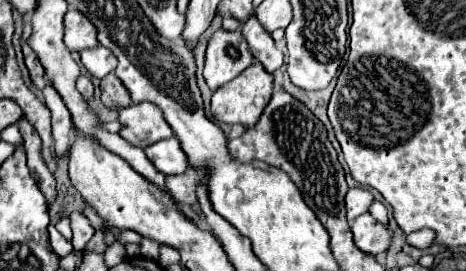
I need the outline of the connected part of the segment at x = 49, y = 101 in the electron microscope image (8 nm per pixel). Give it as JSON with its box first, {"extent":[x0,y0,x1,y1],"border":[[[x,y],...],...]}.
{"extent":[42,84,72,154],"border":[[[46,84],[42,94],[46,100],[46,106],[52,112],[52,134],[54,134],[54,142],[56,142],[54,148],[58,154],[62,154],[66,150],[68,138],[70,138],[70,126],[72,126],[70,112],[64,106],[64,102],[60,100],[60,94],[52,88],[52,84]]]}

